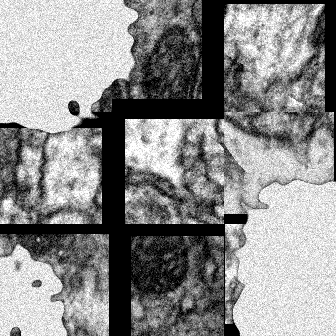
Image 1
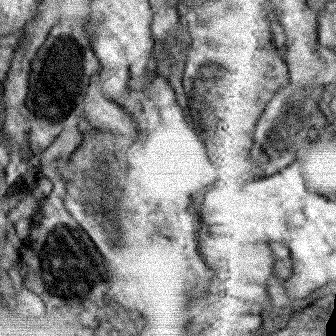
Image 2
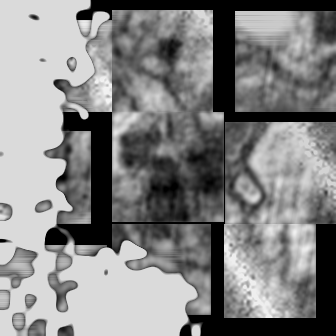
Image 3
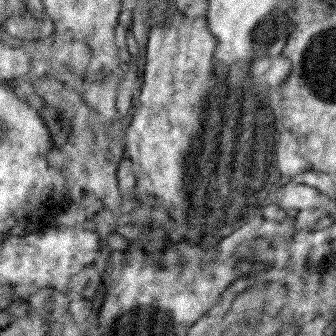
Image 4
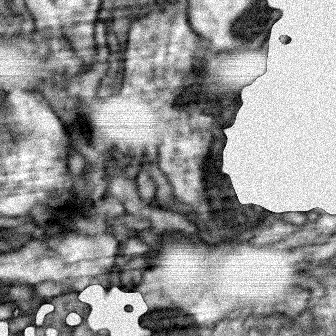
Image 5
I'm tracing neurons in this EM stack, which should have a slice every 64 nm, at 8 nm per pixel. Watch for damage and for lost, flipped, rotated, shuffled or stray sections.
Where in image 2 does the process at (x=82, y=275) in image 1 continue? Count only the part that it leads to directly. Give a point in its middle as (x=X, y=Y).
(x=3, y=152)

